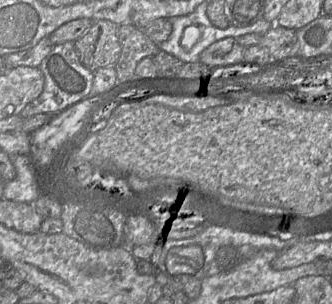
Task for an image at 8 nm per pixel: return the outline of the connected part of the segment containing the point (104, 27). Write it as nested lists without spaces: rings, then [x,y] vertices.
[[[109,20],[93,21],[92,26],[75,42],[75,50],[80,62],[89,70],[114,66],[121,53],[121,45],[118,38],[118,25]]]

